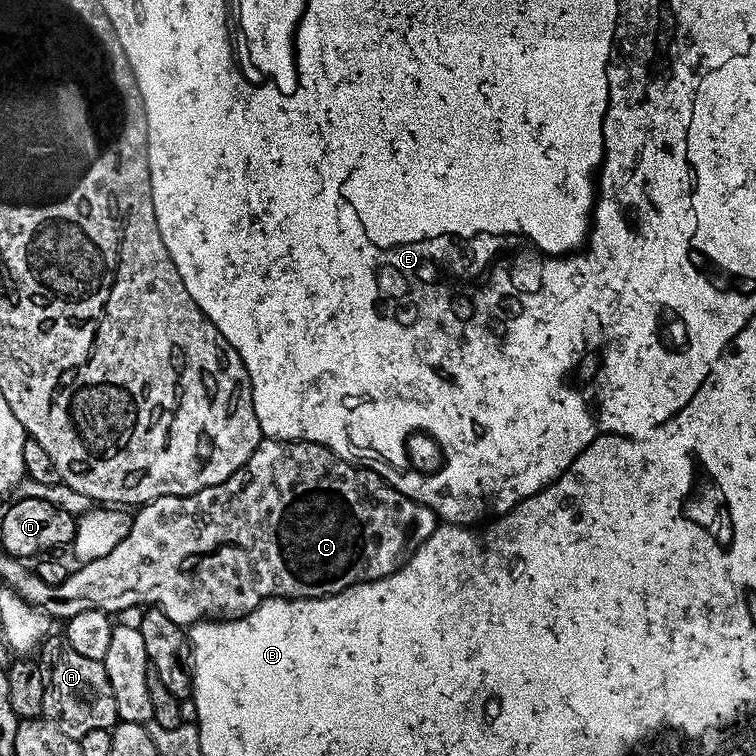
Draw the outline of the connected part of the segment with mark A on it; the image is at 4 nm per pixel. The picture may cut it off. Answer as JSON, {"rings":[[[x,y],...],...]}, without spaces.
{"rings":[[[49,635],[38,649],[38,663],[42,674],[42,684],[45,686],[45,694],[42,697],[43,715],[52,723],[57,724],[65,734],[77,738],[86,734],[86,730],[111,729],[117,723],[118,717],[114,690],[110,690],[110,678],[104,669],[104,661],[95,661],[92,658],[86,658],[83,654],[78,654],[63,635],[56,635]]]}

